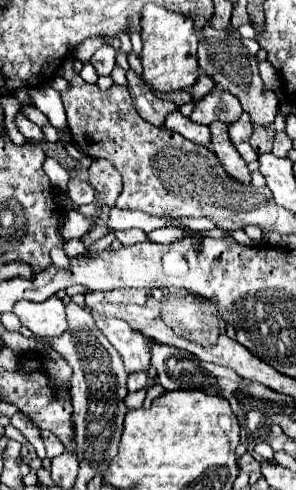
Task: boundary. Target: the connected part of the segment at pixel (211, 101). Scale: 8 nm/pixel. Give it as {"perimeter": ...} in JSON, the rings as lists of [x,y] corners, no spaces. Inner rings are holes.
{"perimeter":[[[215,86],[207,96],[197,100],[189,118],[193,122],[209,126],[215,120],[223,120],[227,124],[233,124],[235,120],[239,120],[241,114],[243,114],[243,110],[241,110],[239,100],[235,96],[231,96],[229,92]]]}

